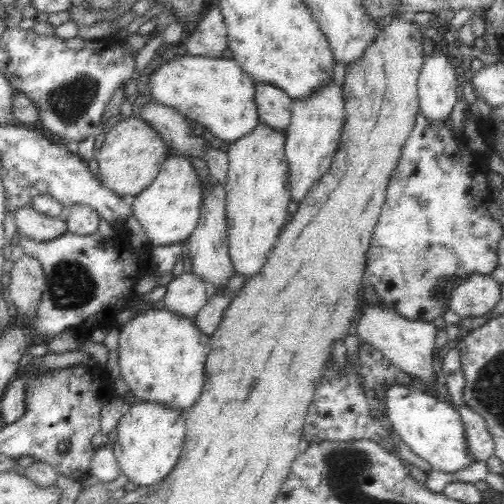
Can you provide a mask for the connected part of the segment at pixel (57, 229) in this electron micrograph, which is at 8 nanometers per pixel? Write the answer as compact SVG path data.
M31 204L17 208L15 214L18 231L32 240L46 242L67 232L64 218L42 215Z

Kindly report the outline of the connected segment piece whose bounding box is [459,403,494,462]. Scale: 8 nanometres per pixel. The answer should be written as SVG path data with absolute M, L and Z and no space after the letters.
M466 403L459 409L459 413L462 425L464 425L468 453L470 453L472 461L486 462L493 455L494 443L486 425L484 425L484 419L468 408Z

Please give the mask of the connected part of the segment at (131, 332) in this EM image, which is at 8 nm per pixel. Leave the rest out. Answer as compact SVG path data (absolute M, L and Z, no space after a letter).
M150 309L138 312L119 328L118 364L124 382L130 388L130 398L146 402L160 402L174 410L186 411L200 396L204 382L204 360L211 338L204 335L188 317L162 310Z

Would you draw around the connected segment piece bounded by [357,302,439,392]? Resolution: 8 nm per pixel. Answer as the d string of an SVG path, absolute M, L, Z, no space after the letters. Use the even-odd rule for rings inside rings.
M366 302L362 306L357 323L357 336L360 342L372 345L376 350L379 350L392 365L396 365L396 368L416 379L419 387L425 392L428 388L435 391L439 389L432 367L437 327L432 323L408 321L384 304L375 306L367 305Z

